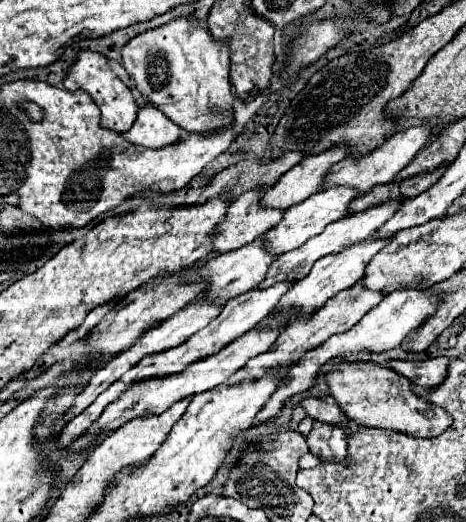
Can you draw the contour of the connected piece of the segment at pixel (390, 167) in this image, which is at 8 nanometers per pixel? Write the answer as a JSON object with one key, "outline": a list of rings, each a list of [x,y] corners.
{"outline":[[[417,125],[417,127],[409,127],[403,133],[395,133],[389,139],[385,139],[385,143],[381,147],[377,147],[375,151],[371,151],[369,155],[365,155],[361,159],[345,157],[337,165],[333,165],[329,171],[329,177],[325,177],[325,185],[321,189],[329,189],[333,185],[353,185],[353,189],[357,189],[359,195],[369,193],[375,185],[391,183],[395,179],[395,175],[417,155],[417,151],[421,151],[425,147],[427,141],[429,141],[429,125]]]}

